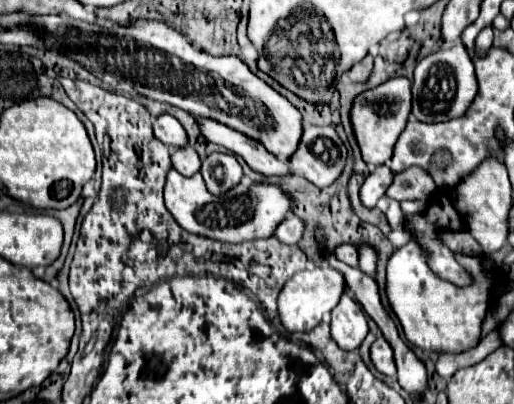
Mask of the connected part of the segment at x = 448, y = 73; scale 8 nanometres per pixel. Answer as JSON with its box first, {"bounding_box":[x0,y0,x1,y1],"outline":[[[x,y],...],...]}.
{"bounding_box":[413,43,477,121],"outline":[[[457,43],[451,49],[439,49],[437,53],[427,55],[415,67],[413,115],[419,121],[447,121],[459,117],[471,105],[475,95],[477,95],[475,69],[463,43]]]}

